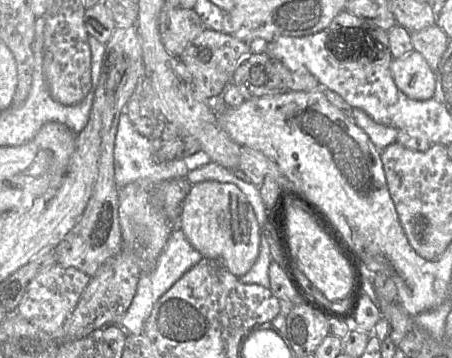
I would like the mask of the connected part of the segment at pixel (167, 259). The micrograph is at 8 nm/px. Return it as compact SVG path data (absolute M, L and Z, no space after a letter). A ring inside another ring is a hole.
M178 225L175 226L155 266L150 271L141 274L136 294L125 315L116 325L122 327L128 334L143 334L144 323L151 314L154 304L186 271L196 265L202 258L203 255L187 241L181 228Z

